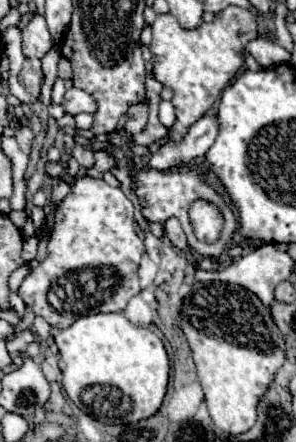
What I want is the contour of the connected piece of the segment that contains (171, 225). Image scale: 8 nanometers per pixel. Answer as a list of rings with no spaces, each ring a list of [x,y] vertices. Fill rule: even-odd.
[[[170,218],[170,220],[166,220],[166,222],[164,222],[164,232],[166,232],[168,240],[170,240],[176,248],[180,248],[180,250],[188,250],[186,236],[184,236],[182,226],[180,226],[180,222],[178,222],[176,218]]]

